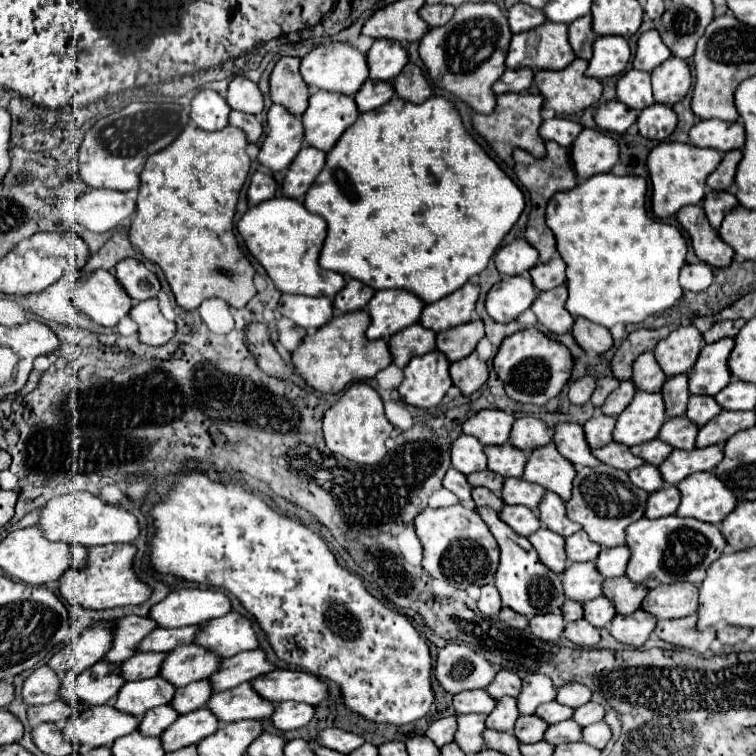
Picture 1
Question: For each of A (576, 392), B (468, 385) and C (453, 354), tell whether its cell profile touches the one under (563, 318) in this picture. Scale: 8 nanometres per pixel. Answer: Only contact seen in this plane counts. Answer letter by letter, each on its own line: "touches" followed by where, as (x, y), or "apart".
A: apart
B: apart
C: apart

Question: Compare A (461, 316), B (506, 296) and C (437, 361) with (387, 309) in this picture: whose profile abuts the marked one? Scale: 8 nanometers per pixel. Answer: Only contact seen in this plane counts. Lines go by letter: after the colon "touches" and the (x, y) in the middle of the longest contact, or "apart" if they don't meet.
A: touches (420, 312)
B: apart
C: apart

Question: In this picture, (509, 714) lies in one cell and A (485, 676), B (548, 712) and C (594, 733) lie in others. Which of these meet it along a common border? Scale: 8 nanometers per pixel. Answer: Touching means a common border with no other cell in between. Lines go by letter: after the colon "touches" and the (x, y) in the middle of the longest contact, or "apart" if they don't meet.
A: apart
B: apart
C: apart

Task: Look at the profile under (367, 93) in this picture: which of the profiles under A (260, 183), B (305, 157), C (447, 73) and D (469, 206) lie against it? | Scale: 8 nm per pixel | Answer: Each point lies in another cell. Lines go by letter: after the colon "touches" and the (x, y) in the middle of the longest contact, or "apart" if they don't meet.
A: apart
B: apart
C: apart
D: touches (378, 107)

